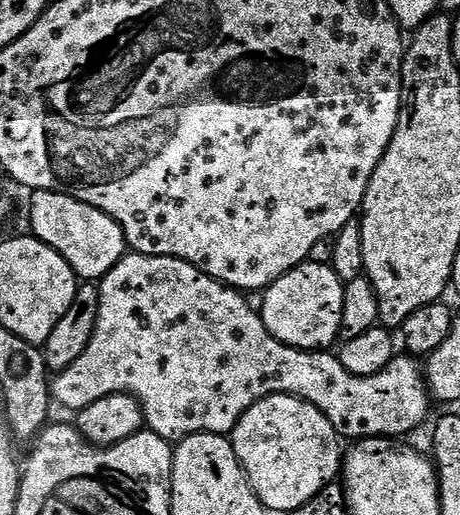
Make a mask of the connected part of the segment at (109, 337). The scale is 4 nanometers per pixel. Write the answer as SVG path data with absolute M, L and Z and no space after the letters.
M128 253L109 269L104 278L99 280L98 286L100 288L100 300L98 301L98 321L96 322L94 333L90 337L82 357L78 357L78 361L74 361L67 369L59 372L50 383L50 394L53 400L57 404L61 403L62 406L69 407L72 413L78 413L86 405L90 405L107 395L117 393L132 395L140 403L140 407L144 411L144 422L147 430L169 441L179 441L191 435L200 435L204 431L211 435L228 435L235 429L236 422L240 420L241 415L268 395L293 395L299 399L305 399L305 401L317 407L327 417L330 425L334 425L337 435L348 441L400 437L396 435L404 435L407 431L414 430L428 415L430 392L426 386L425 376L422 374L421 364L419 367L416 364L419 362L415 358L403 357L404 359L400 359L400 357L396 357L378 373L373 375L352 375L341 365L339 358L327 350L299 351L296 347L278 342L266 329L260 313L250 313L241 292L234 287L228 287L224 283L219 283L218 280L210 278L209 275L202 273L194 265L190 265L181 259L162 257L161 255Z

